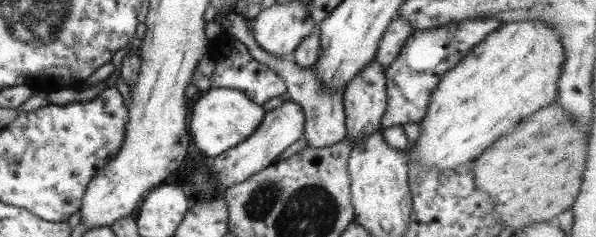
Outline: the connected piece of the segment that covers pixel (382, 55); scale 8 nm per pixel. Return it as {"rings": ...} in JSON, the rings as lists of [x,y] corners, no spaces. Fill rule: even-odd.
{"rings":[[[393,18],[392,22],[389,22],[387,28],[381,36],[378,48],[376,51],[375,61],[386,69],[395,57],[399,55],[405,40],[414,32],[409,22],[402,20],[402,18]]]}

